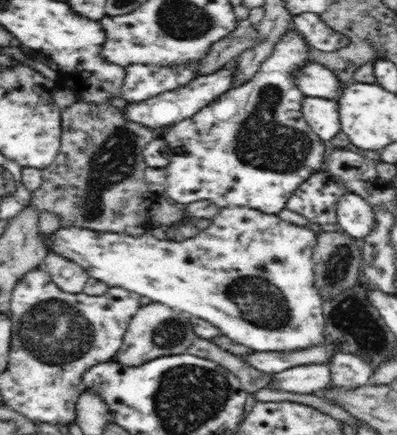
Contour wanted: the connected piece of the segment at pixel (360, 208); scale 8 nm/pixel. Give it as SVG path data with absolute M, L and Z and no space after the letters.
M345 192L336 202L338 229L360 241L374 229L374 210L357 194Z

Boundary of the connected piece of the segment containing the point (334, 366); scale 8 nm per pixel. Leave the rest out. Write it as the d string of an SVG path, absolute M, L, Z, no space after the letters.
M338 352L331 356L326 365L330 369L331 388L350 390L369 385L374 374L374 370L362 357L352 353Z

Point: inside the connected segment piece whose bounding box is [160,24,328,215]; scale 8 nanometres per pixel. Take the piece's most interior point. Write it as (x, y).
(251, 147)

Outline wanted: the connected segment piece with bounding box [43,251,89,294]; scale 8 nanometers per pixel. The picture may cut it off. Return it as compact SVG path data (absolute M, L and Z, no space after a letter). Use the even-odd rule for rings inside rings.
M48 251L44 257L43 263L47 266L47 272L51 279L68 293L82 293L86 282L88 282L88 273L84 268L80 268L76 262L66 260L56 252Z

